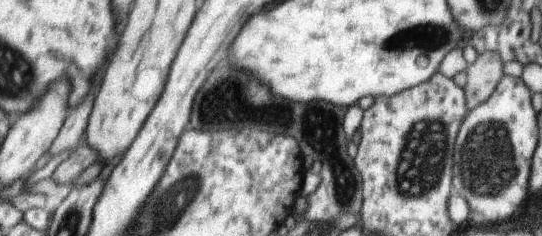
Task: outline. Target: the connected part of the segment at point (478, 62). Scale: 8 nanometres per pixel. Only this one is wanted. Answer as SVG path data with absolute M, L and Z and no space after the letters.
M486 51L468 65L464 91L467 92L469 108L478 107L494 93L504 75L504 61L498 52Z

